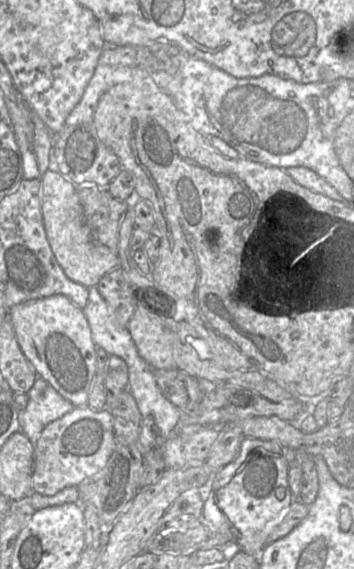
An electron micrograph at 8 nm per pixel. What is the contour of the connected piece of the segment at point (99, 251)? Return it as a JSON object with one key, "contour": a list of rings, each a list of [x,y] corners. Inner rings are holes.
{"contour":[[[47,170],[40,181],[43,223],[53,254],[70,280],[87,288],[96,287],[105,274],[120,266],[118,254],[93,239],[78,198],[78,186],[54,170]]]}

